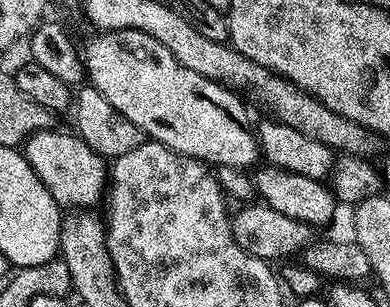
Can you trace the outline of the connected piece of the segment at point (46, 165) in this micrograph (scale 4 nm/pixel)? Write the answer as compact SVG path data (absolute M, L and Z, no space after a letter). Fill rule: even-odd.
M34 132L24 142L24 155L59 206L66 210L90 210L108 188L108 164L86 145L81 136L66 132Z

